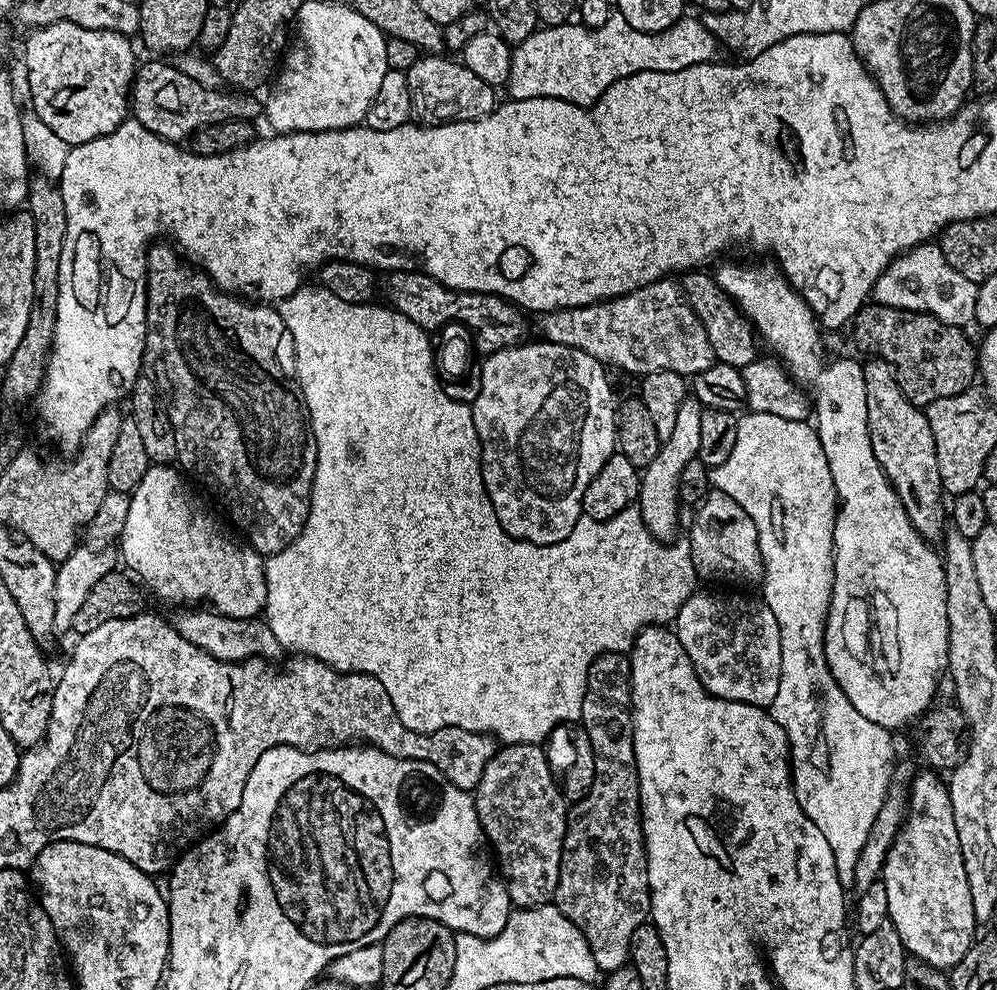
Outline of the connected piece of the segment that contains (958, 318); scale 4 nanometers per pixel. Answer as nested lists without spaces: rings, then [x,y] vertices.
[[[929,242],[895,256],[874,282],[871,299],[882,306],[926,312],[943,324],[967,329],[975,321],[977,281],[966,278],[946,262],[939,243]]]

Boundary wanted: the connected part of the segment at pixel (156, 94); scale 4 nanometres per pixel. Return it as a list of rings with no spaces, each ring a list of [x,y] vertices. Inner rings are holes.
[[[152,58],[156,60],[148,60],[139,65],[136,69],[136,78],[132,81],[132,90],[130,93],[130,112],[135,120],[142,126],[146,126],[146,130],[150,130],[154,134],[158,134],[164,140],[173,142],[187,141],[193,134],[196,133],[197,128],[205,128],[211,124],[218,122],[226,122],[227,120],[247,120],[249,122],[255,121],[255,116],[259,117],[262,112],[262,104],[258,99],[255,100],[255,95],[241,94],[236,90],[221,90],[207,89],[199,82],[194,82],[193,79],[175,68],[172,62],[163,64],[163,59]]]

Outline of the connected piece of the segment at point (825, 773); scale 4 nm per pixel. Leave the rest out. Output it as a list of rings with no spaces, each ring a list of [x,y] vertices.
[[[757,358],[748,363],[740,371],[745,384],[745,405],[748,411],[751,409],[754,412],[745,411],[739,417],[738,442],[734,442],[734,450],[730,450],[730,458],[726,458],[726,462],[722,462],[722,466],[711,469],[710,484],[715,491],[725,492],[727,496],[734,498],[734,502],[738,502],[738,506],[742,506],[742,510],[746,510],[746,514],[750,514],[750,522],[756,524],[760,553],[764,559],[764,579],[762,581],[764,593],[762,593],[762,599],[766,606],[770,606],[770,610],[774,610],[774,618],[778,618],[778,630],[780,631],[780,641],[782,642],[782,670],[780,671],[780,681],[778,682],[778,694],[774,694],[774,702],[770,711],[774,722],[778,722],[778,726],[782,726],[782,730],[786,730],[786,734],[788,735],[794,794],[798,798],[798,802],[802,806],[806,818],[810,818],[810,822],[814,822],[814,826],[818,826],[818,830],[822,830],[823,836],[826,837],[826,842],[830,842],[830,850],[834,850],[838,878],[842,882],[844,889],[848,890],[853,887],[855,882],[854,866],[857,865],[862,846],[865,846],[866,838],[869,837],[870,828],[874,823],[874,818],[877,817],[879,810],[882,808],[883,800],[887,796],[888,783],[891,780],[893,768],[896,767],[898,755],[896,755],[895,746],[892,745],[893,733],[887,728],[870,722],[870,718],[864,717],[863,714],[858,714],[858,710],[854,710],[854,706],[850,706],[850,698],[846,698],[846,694],[842,694],[842,690],[838,686],[834,674],[830,674],[830,666],[826,662],[826,654],[824,653],[824,621],[828,618],[828,607],[832,601],[832,587],[834,586],[834,562],[836,561],[836,554],[832,550],[832,543],[834,542],[834,526],[836,525],[838,501],[836,498],[836,489],[832,486],[830,462],[826,458],[826,450],[822,450],[822,442],[820,441],[820,436],[816,433],[815,427],[809,421],[808,424],[804,421],[807,417],[809,419],[812,414],[811,399],[807,391],[801,385],[797,384],[788,375],[787,369],[777,361],[773,360],[772,362],[770,360],[763,360],[763,358]]]

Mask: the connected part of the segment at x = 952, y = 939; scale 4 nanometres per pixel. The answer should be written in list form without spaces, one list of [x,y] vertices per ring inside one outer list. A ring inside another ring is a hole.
[[[932,770],[928,772],[917,771],[912,777],[911,788],[908,791],[908,808],[904,824],[892,844],[892,848],[886,854],[882,873],[882,882],[886,886],[886,906],[888,907],[888,919],[891,920],[894,930],[898,930],[898,938],[902,938],[904,951],[909,957],[921,960],[923,964],[929,964],[941,970],[951,970],[962,958],[978,936],[978,921],[974,914],[974,902],[970,898],[970,882],[966,882],[966,866],[962,862],[962,846],[958,842],[958,829],[954,827],[954,810],[950,802],[948,785],[943,779],[939,780],[937,773]]]

